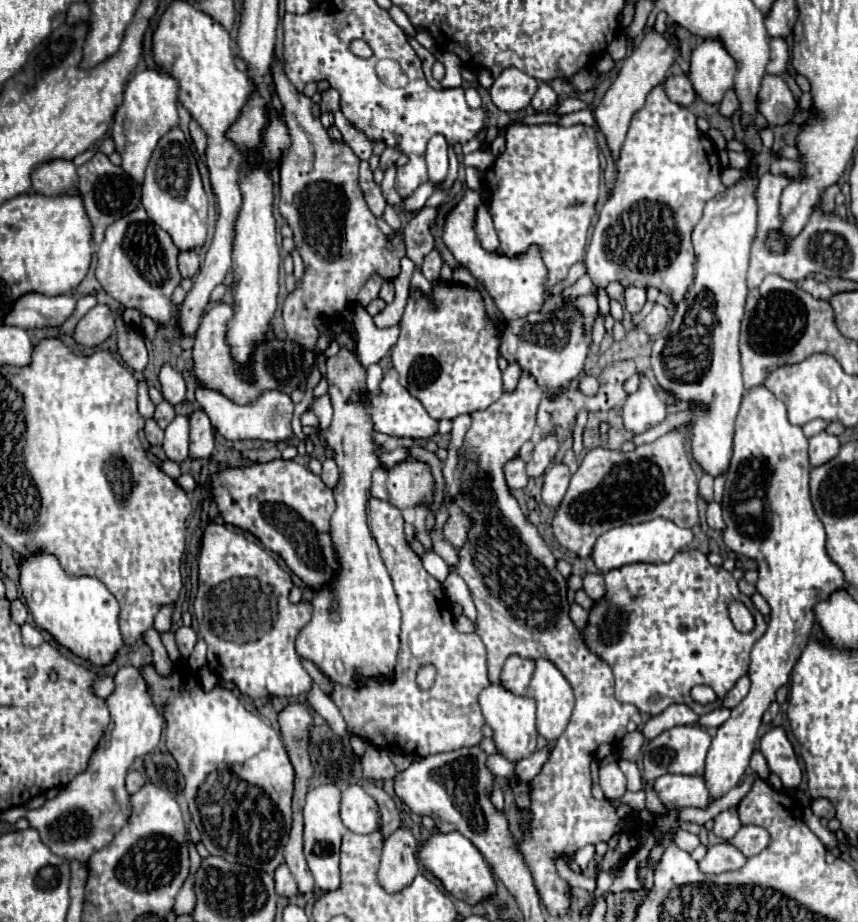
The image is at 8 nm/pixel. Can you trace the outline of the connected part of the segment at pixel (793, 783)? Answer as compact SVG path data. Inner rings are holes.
M772 728L766 732L760 740L760 752L766 758L770 772L780 776L784 788L796 792L802 782L802 772L784 728Z

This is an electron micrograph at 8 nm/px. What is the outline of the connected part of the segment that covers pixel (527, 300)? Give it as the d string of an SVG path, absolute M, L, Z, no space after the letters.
M468 190L462 202L450 212L446 220L446 228L442 236L444 244L452 250L454 258L462 262L478 282L484 284L484 288L490 292L490 296L494 298L498 310L504 314L506 320L516 320L516 318L524 318L530 312L540 312L542 304L546 302L544 298L546 268L544 268L538 248L532 246L526 254L518 258L486 252L476 238L476 206L478 206L478 192Z

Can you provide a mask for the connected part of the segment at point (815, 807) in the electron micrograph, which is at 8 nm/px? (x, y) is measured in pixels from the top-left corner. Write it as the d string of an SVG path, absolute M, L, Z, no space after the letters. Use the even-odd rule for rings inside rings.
M818 798L818 800L812 800L812 812L818 816L818 818L834 818L834 806L824 800L824 798Z

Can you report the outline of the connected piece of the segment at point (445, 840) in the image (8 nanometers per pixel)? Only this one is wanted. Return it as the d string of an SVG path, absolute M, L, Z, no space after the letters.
M434 832L434 834L430 834L418 846L416 858L432 876L436 876L442 882L442 886L450 894L462 896L464 902L468 902L468 904L476 904L482 898L486 898L486 896L496 892L496 886L494 886L494 880L492 880L492 872L486 866L480 850L466 836L462 836L460 832L448 832L448 834Z

